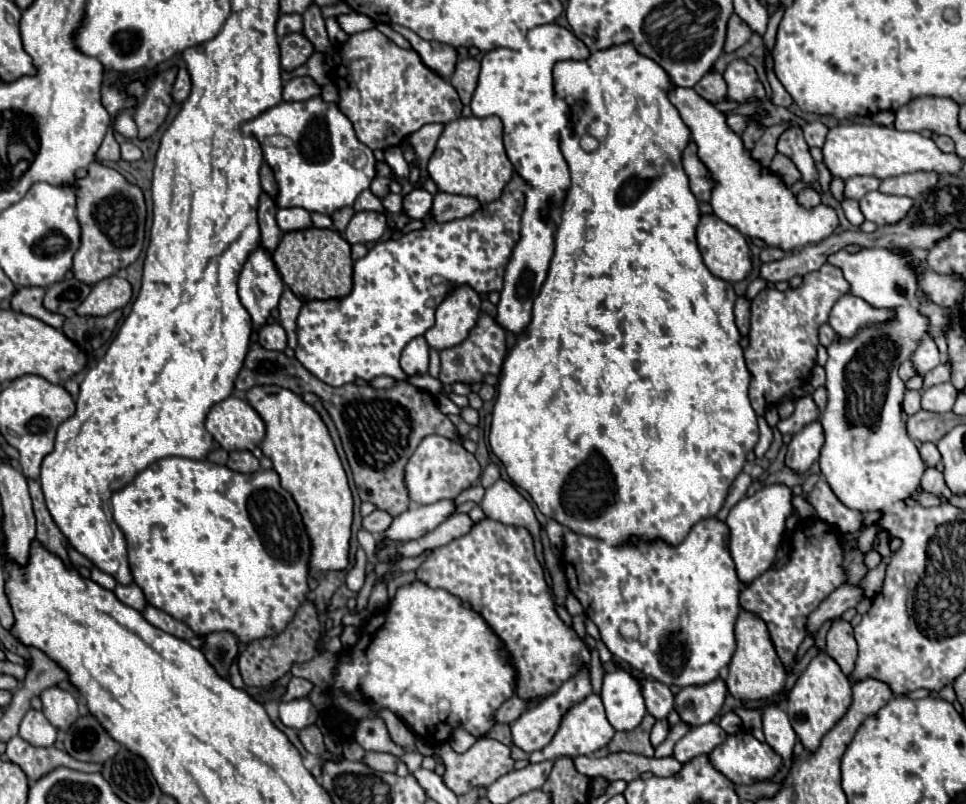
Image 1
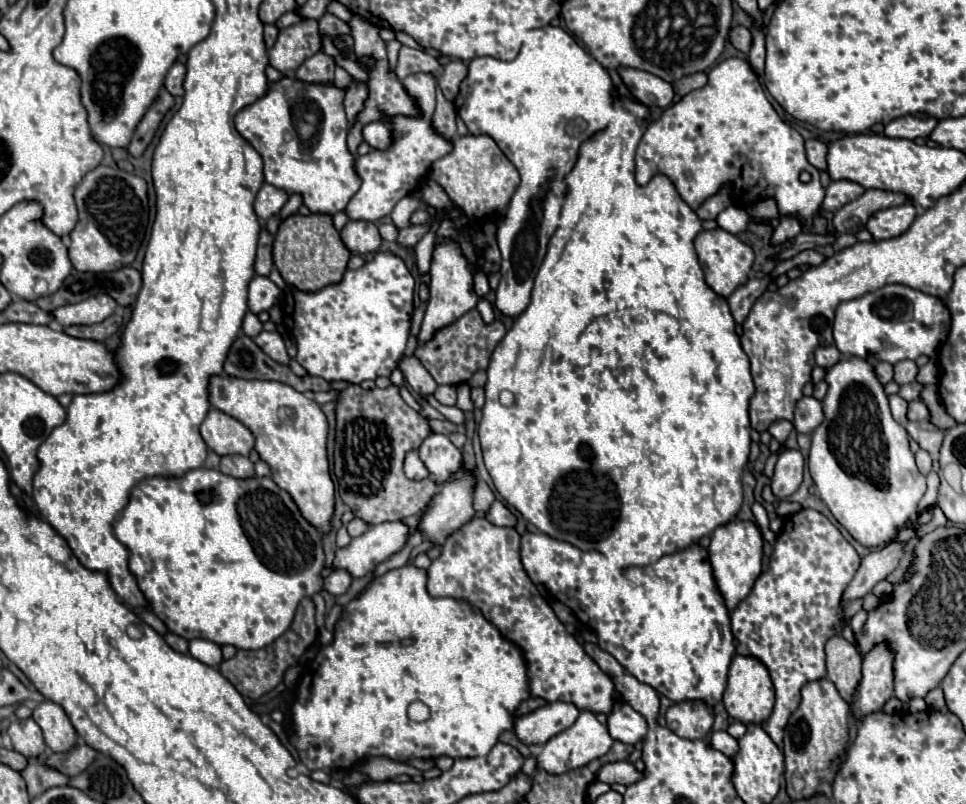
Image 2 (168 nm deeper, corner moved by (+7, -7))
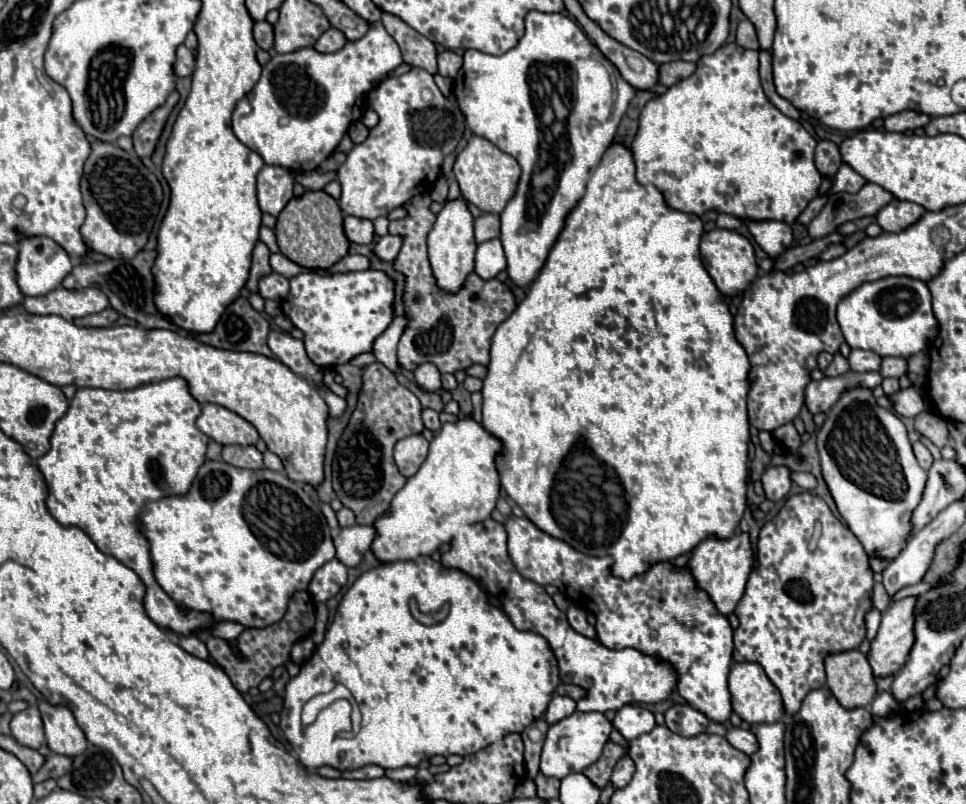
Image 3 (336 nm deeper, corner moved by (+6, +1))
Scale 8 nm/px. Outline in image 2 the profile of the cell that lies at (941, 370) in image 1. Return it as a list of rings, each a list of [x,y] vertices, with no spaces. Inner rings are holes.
[[[912,382],[912,384],[904,384],[904,386],[900,386],[900,390],[898,390],[898,396],[902,396],[904,400],[918,400],[920,398],[920,390],[922,390],[922,386],[918,384],[918,382]]]

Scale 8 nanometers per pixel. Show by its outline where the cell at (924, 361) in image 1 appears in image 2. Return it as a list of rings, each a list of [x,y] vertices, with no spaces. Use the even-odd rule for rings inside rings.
[[[902,360],[902,362],[894,364],[894,382],[900,386],[914,382],[916,374],[918,374],[918,366],[914,360]]]

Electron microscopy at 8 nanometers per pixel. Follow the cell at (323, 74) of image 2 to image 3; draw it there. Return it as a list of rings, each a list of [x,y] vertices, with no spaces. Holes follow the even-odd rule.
[[[329,28],[325,34],[321,34],[321,38],[315,42],[313,48],[321,54],[333,54],[333,52],[339,52],[345,44],[347,44],[345,36],[339,30]]]

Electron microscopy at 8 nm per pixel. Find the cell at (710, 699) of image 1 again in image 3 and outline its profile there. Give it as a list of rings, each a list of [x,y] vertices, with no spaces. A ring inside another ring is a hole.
[[[675,704],[665,712],[665,724],[681,736],[697,736],[705,732],[709,718],[689,704]]]

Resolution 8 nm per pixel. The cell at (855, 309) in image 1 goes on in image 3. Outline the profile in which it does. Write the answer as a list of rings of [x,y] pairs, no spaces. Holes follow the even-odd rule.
[[[897,276],[865,282],[847,294],[837,306],[837,322],[851,348],[871,350],[879,356],[909,358],[929,346],[931,332],[937,334],[939,322],[931,310],[931,292],[923,280]]]

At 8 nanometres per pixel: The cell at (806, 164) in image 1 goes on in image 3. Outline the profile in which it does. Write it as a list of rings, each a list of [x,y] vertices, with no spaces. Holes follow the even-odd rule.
[[[725,44],[721,46],[717,52],[699,58],[697,62],[697,70],[693,76],[677,82],[675,86],[671,86],[665,94],[649,100],[645,104],[645,108],[641,110],[639,116],[639,130],[637,136],[631,144],[633,150],[633,158],[635,158],[635,166],[637,166],[637,182],[639,184],[655,184],[667,204],[675,210],[683,210],[683,212],[693,212],[697,216],[701,216],[707,210],[717,210],[717,212],[725,212],[725,214],[733,214],[737,218],[743,220],[781,220],[787,224],[795,224],[799,214],[807,208],[807,204],[819,194],[819,184],[821,184],[821,174],[813,164],[813,150],[815,150],[815,138],[793,118],[785,116],[781,110],[777,110],[769,98],[765,96],[761,82],[759,82],[759,60],[757,60],[757,52],[755,50],[747,50],[741,48],[739,44]]]

